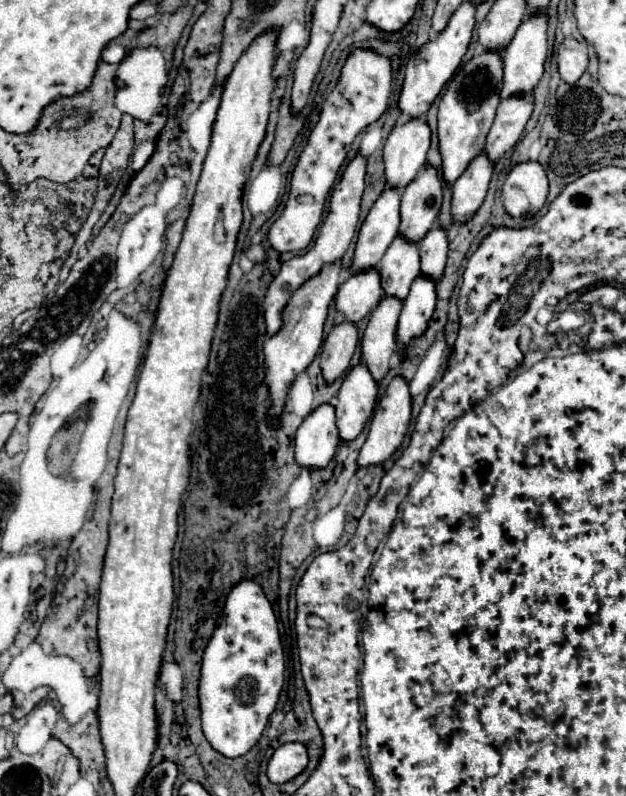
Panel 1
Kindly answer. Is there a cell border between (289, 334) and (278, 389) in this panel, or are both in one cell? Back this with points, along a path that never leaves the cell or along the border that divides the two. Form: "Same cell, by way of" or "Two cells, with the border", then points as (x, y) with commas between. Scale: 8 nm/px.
Same cell, by way of (275, 361)

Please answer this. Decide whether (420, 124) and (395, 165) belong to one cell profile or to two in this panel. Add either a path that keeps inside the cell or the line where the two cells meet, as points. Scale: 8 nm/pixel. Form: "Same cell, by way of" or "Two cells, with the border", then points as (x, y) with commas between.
Same cell, by way of (395, 164)

